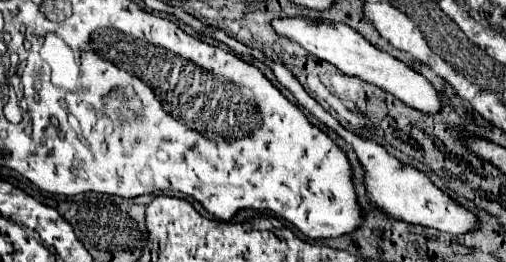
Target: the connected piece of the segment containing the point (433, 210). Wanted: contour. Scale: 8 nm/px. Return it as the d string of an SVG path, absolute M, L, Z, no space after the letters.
M213 29L211 35L213 35L217 41L225 43L229 49L233 49L233 51L239 53L239 55L251 53L253 57L259 57L259 61L263 61L267 67L271 67L271 71L275 73L275 77L279 79L279 83L289 89L289 93L297 99L299 105L303 105L303 107L305 107L309 113L313 113L323 125L327 125L329 129L333 129L339 137L345 139L347 145L353 147L353 151L357 153L357 159L359 159L359 163L363 165L363 171L365 171L363 183L365 183L367 199L369 199L371 205L379 207L387 217L391 217L391 219L401 219L401 221L405 221L405 223L417 223L417 225L435 227L435 229L441 229L441 231L451 233L451 235L467 233L467 231L471 231L471 229L477 225L475 217L473 217L469 211L465 211L461 205L457 205L455 201L451 201L449 195L445 195L441 189L437 189L437 187L429 181L427 175L423 175L423 173L417 171L415 167L405 165L405 163L401 163L399 159L391 157L391 155L389 155L381 145L377 145L375 141L361 139L361 137L357 137L355 133L351 133L351 131L347 131L345 127L341 127L339 121L337 121L335 117L331 117L331 115L303 89L303 85L297 81L297 77L295 77L283 63L271 61L271 59L267 59L263 53L245 47L243 43L235 41L233 37L229 37L229 35L227 35L225 31L221 31L221 29Z

